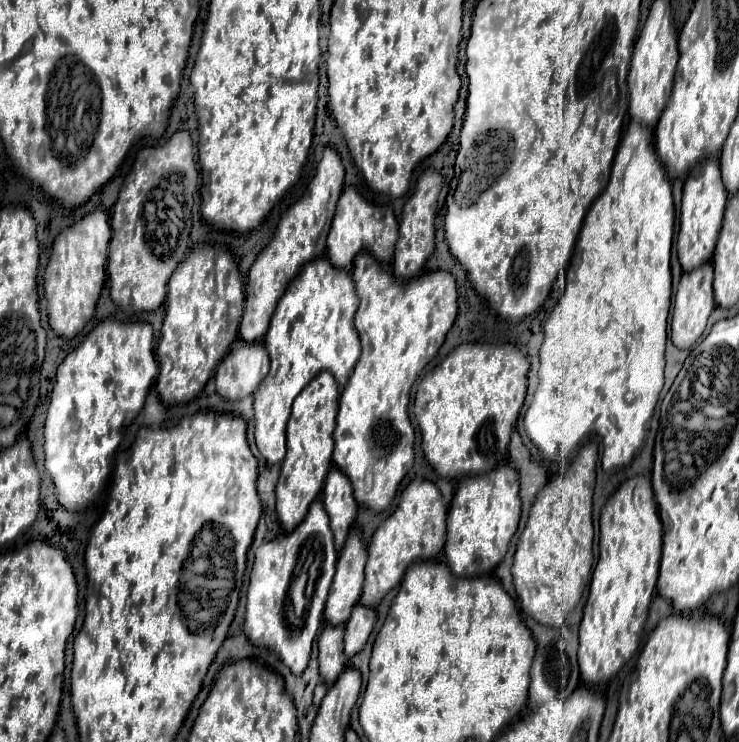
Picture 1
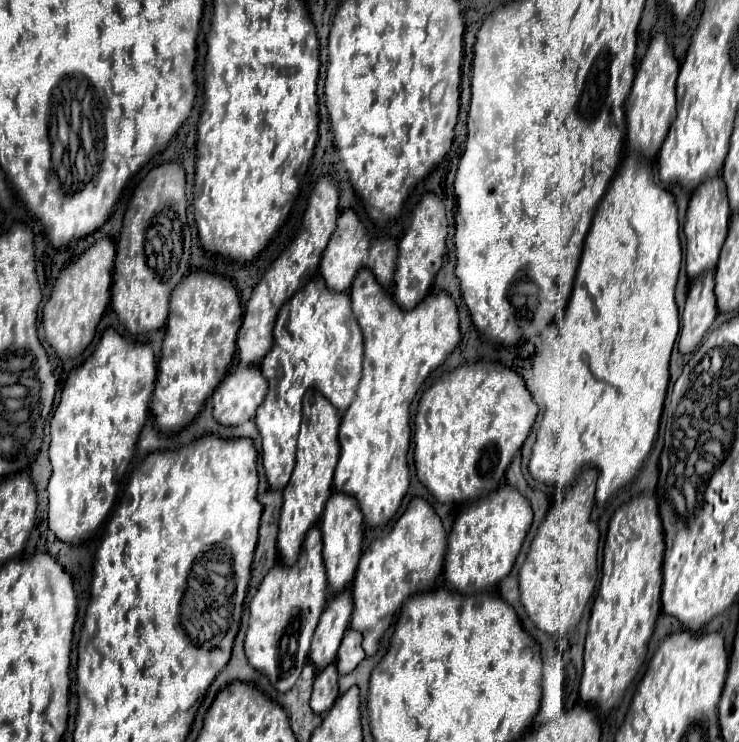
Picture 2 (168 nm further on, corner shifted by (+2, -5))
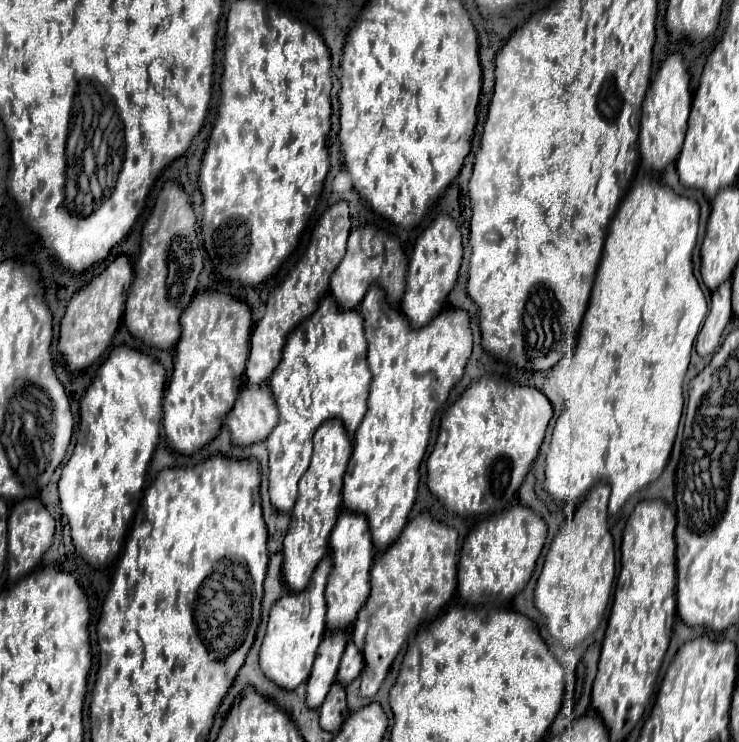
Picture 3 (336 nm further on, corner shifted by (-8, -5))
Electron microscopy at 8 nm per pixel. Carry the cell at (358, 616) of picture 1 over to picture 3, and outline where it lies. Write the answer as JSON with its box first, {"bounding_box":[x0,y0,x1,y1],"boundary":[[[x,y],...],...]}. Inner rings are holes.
{"bounding_box":[337,642,365,686],"boundary":[[[349,642],[347,648],[345,648],[345,654],[343,654],[343,658],[341,658],[341,664],[339,664],[337,680],[347,686],[349,682],[353,682],[353,680],[361,674],[363,666],[365,666],[363,650],[359,650],[353,642]]]}

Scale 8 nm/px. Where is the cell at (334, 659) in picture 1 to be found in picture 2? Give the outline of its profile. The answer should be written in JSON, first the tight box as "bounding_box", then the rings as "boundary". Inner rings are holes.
{"bounding_box":[311,664,339,714],"boundary":[[[329,664],[325,670],[321,670],[315,678],[313,684],[313,696],[311,696],[311,710],[315,714],[325,714],[329,710],[329,706],[333,706],[333,702],[337,700],[339,692],[337,692],[337,668],[335,664]]]}

